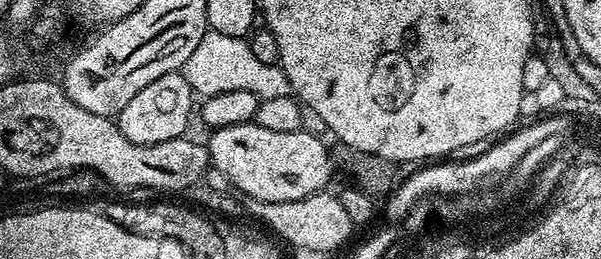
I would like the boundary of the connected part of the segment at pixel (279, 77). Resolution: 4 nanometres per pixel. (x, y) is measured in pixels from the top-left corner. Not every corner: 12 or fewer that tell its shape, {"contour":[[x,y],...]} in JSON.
{"contour":[[210,29],[185,74],[199,97],[292,94],[282,67],[246,38]]}

